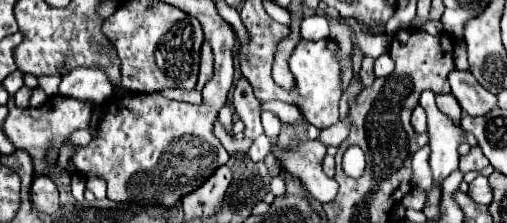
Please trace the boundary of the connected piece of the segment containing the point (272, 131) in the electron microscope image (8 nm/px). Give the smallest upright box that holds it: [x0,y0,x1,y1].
[261,111,281,141]

